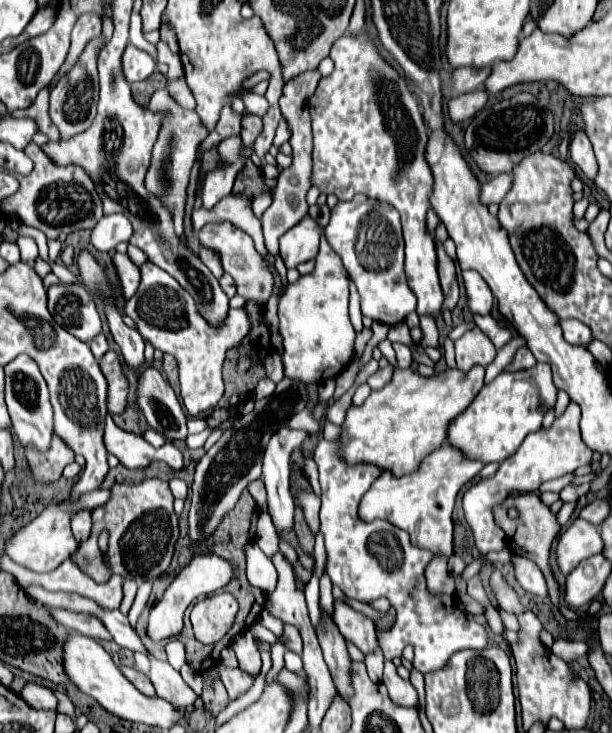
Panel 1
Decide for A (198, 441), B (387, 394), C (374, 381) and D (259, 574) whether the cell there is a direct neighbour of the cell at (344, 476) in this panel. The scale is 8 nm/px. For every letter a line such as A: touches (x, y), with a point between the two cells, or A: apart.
A: apart
B: touches (356, 464)
C: apart
D: apart

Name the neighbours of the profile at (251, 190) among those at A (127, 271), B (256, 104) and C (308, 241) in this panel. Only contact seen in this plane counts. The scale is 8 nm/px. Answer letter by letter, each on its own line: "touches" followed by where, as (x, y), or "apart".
A: apart
B: apart
C: apart

